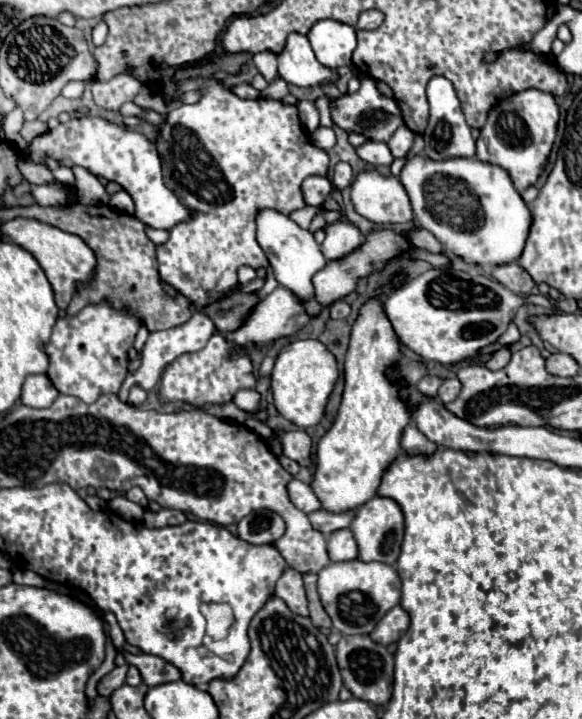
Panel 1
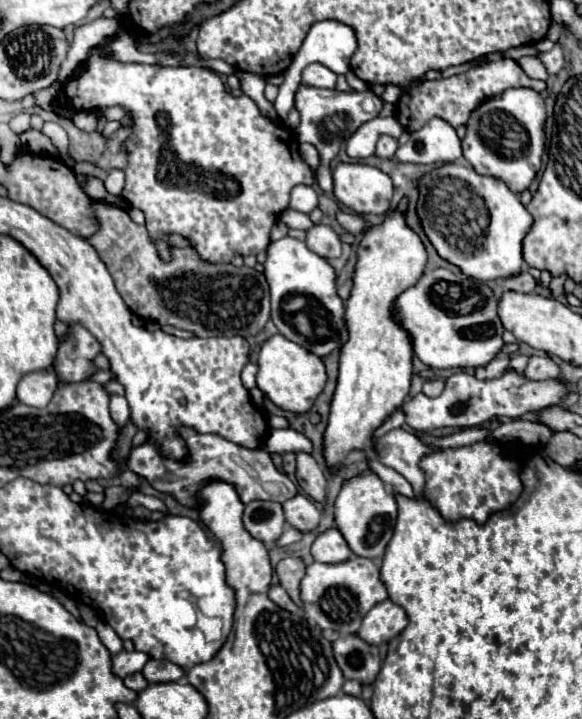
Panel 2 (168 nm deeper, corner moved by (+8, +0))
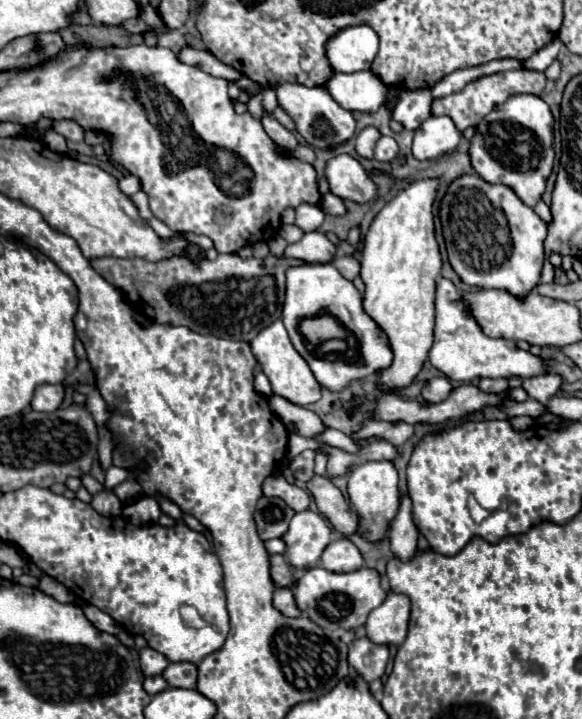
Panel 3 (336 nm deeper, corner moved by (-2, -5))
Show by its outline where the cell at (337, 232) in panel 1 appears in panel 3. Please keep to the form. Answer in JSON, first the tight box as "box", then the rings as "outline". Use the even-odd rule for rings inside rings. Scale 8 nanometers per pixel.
{"box":[284,231,336,263],"outline":[[[320,231],[306,233],[298,243],[286,247],[284,257],[296,257],[306,263],[328,263],[336,255],[336,247]]]}

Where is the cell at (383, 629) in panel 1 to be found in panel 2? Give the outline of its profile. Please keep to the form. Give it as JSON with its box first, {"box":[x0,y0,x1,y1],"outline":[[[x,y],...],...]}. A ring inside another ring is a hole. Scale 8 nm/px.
{"box":[358,600,408,646],"outline":[[[384,600],[366,614],[358,630],[358,636],[368,644],[378,646],[398,636],[406,628],[406,624],[408,624],[406,612],[392,600]]]}

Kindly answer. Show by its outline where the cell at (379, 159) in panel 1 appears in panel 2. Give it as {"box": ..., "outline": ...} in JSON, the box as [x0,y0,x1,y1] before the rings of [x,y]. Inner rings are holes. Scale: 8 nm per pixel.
{"box":[390,118,462,164],"outline":[[[432,118],[420,130],[410,134],[404,146],[398,146],[390,162],[410,164],[434,164],[434,162],[456,162],[462,158],[460,138],[456,130],[442,118]]]}

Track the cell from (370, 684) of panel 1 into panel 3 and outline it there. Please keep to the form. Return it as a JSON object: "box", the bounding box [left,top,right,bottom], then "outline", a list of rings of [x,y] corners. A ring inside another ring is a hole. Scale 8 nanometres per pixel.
{"box":[348,637,388,683],"outline":[[[368,637],[354,639],[350,645],[348,663],[370,683],[384,675],[388,663],[388,645],[372,643]]]}

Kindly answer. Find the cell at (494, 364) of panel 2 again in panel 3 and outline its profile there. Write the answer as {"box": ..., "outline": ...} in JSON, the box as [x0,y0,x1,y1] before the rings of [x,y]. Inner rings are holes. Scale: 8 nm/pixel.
{"box":[478,379,508,393],"outline":[[[480,379],[478,387],[484,393],[504,393],[508,391],[508,381],[506,379]]]}

